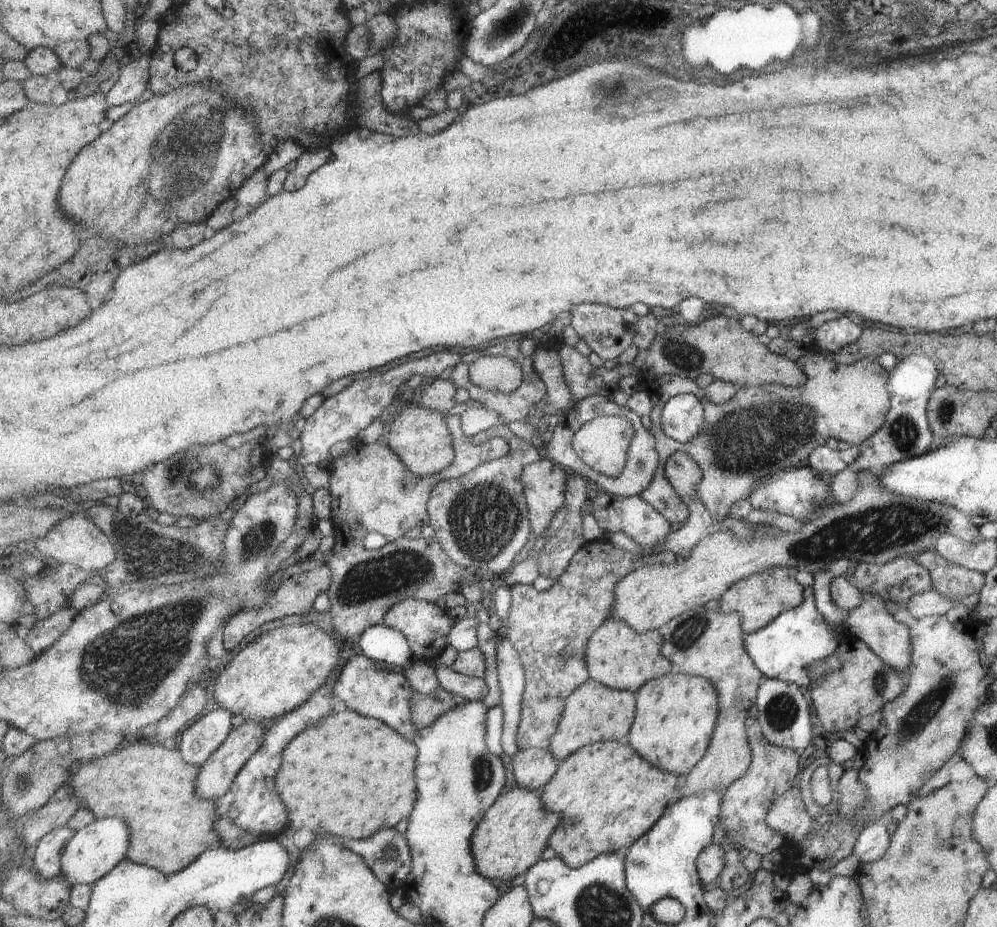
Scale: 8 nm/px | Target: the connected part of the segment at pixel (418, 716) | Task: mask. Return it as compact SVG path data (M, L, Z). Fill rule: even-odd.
M440 688L438 693L432 696L426 696L422 692L416 692L416 696L412 698L412 706L414 707L414 724L418 730L432 726L440 716L444 716L446 712L458 708L462 702L466 702L463 696Z

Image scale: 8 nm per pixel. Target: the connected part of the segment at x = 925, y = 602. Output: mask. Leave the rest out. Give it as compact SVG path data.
M933 589L907 597L906 608L915 619L921 619L932 615L944 615L948 609L956 606L966 606L972 610L978 604L978 598L979 594L970 594L962 600L952 600Z

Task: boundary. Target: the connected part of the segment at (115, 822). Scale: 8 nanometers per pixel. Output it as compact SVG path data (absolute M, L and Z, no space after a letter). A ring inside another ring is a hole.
M123 818L96 820L76 833L63 858L63 875L74 885L95 885L128 859L132 831Z

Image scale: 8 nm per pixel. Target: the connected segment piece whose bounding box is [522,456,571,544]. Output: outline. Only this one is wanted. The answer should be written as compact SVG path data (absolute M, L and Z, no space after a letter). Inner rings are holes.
M545 456L540 462L527 466L522 474L538 544L544 542L542 534L568 502L570 473L558 462Z

